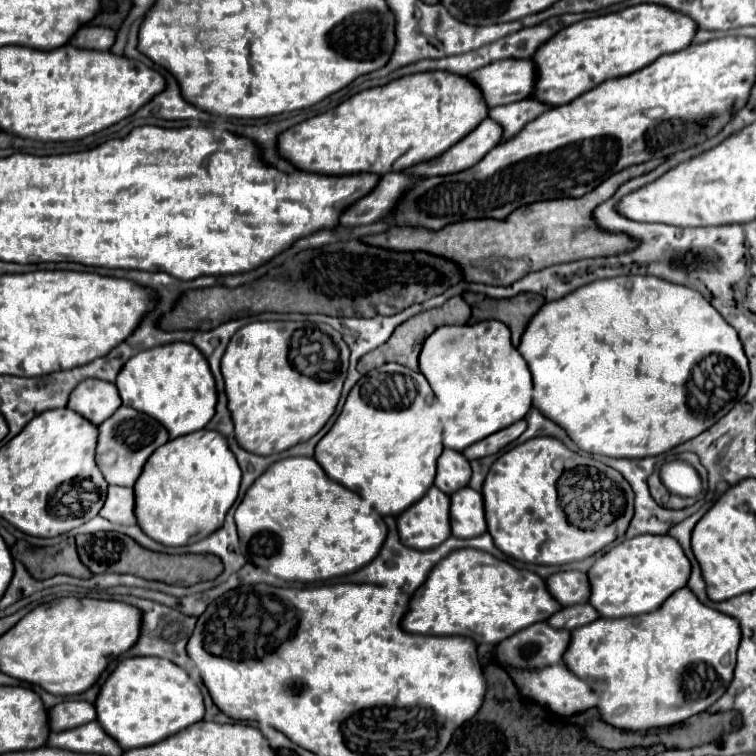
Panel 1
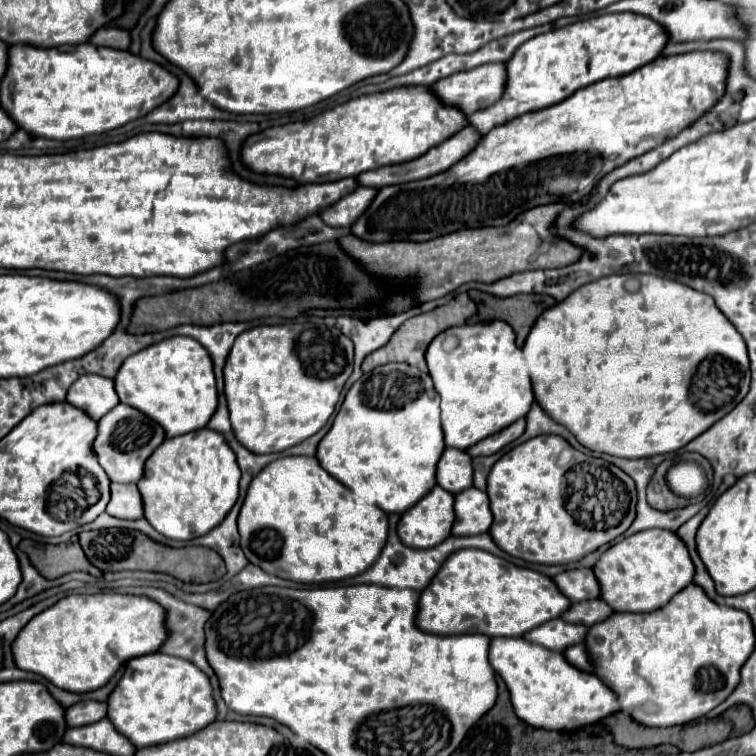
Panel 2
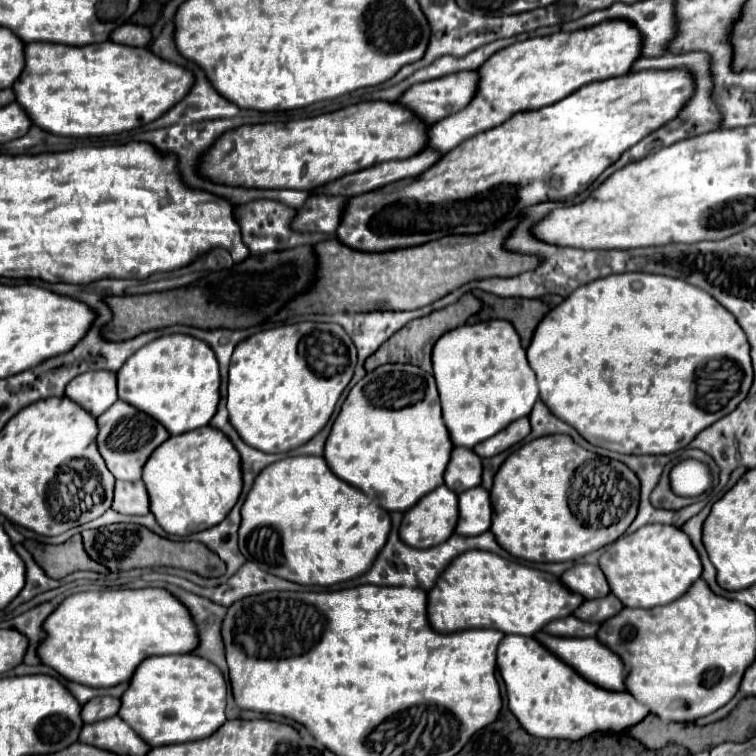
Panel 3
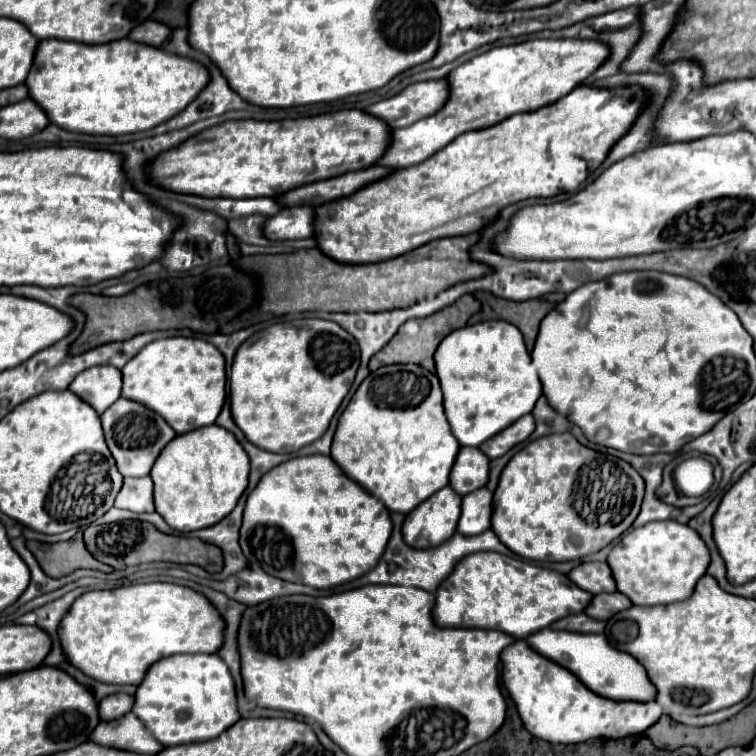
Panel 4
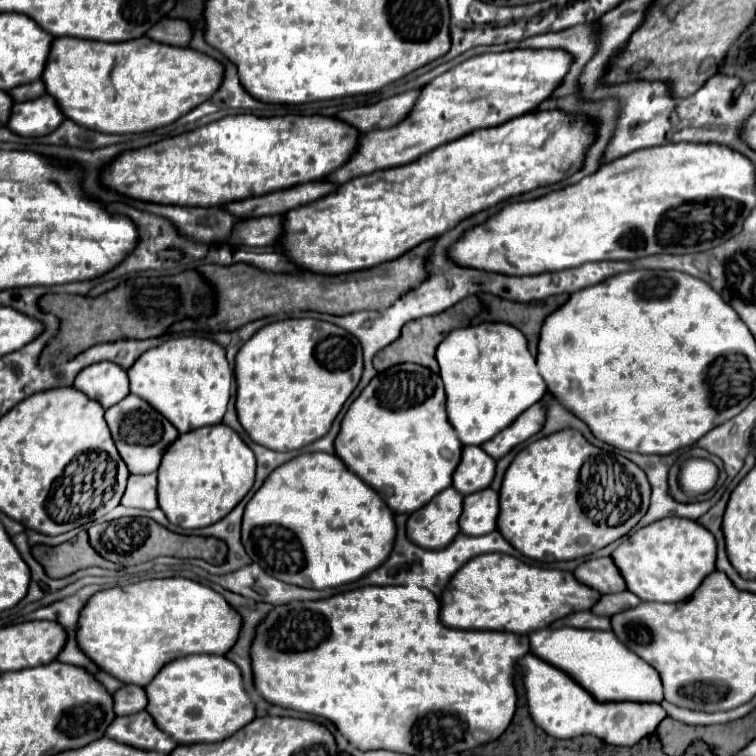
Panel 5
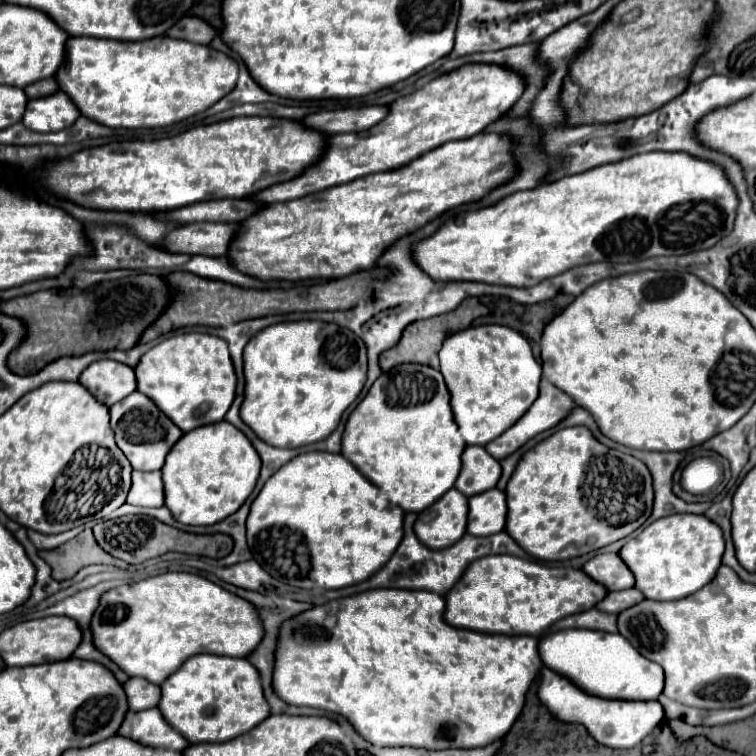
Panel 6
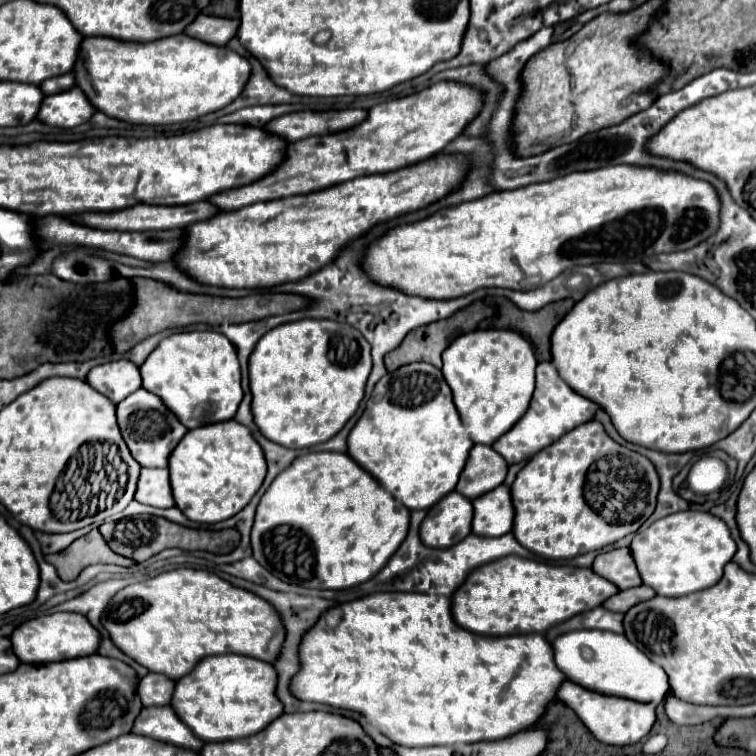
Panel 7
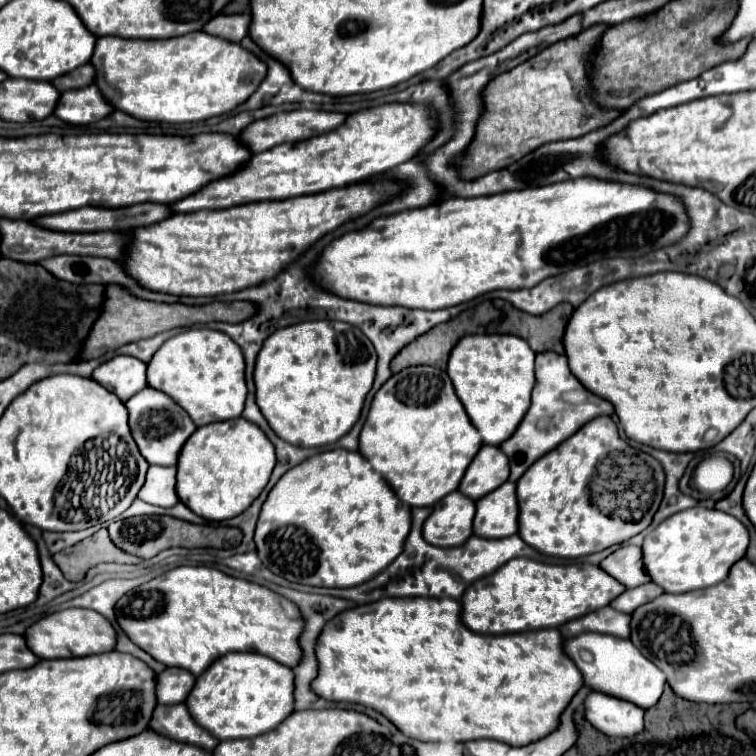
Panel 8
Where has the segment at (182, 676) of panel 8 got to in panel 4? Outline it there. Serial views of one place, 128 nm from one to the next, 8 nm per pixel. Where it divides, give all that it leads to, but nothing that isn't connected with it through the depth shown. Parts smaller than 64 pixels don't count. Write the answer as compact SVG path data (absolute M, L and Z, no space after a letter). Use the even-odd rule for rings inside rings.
M120 692L120 694L112 694L112 696L106 696L104 700L100 700L98 712L100 712L102 720L114 720L114 718L128 714L132 710L132 704L134 704L134 696Z

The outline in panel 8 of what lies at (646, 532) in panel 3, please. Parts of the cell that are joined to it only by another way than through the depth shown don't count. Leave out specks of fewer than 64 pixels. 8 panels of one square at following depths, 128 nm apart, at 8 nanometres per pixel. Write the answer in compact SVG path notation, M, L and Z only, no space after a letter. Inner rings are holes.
M688 508L664 520L654 536L644 540L644 566L652 582L662 586L666 592L680 594L698 588L708 588L722 582L732 564L744 558L750 542L748 528L734 516L722 510L710 508Z

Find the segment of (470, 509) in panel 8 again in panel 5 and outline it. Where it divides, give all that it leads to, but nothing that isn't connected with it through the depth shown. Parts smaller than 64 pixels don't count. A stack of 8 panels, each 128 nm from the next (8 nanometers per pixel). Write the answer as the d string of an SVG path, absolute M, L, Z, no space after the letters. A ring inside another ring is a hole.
M446 488L424 508L410 514L406 524L408 538L422 548L448 546L460 532L458 518L462 514L464 496L454 488Z

